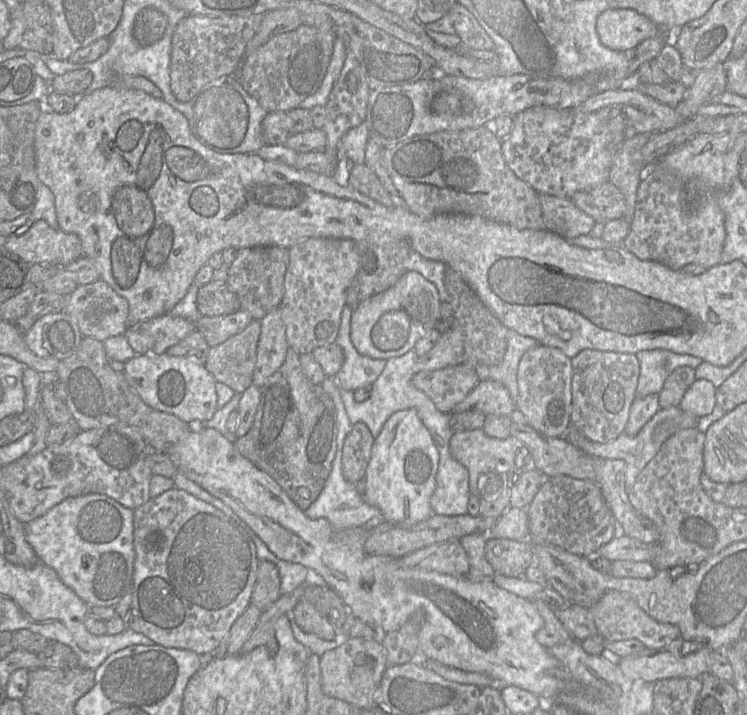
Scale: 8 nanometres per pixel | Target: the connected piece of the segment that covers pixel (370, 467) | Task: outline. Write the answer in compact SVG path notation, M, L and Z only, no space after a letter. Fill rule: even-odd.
M415 409L394 412L374 439L365 474L365 501L380 510L385 522L415 524L434 514L430 498L436 487L439 453Z

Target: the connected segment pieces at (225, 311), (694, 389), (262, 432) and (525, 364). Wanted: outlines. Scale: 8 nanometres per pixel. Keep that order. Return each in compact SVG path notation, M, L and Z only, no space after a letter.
M210 281L199 287L197 308L202 316L214 317L233 314L241 309L241 304L227 282Z
M696 379L683 395L678 407L685 416L700 418L708 415L716 405L715 392L716 388L712 382Z
M292 347L287 349L286 357L281 367L269 376L262 386L259 387L260 400L254 416L253 423L249 431L242 437L234 438L234 445L238 452L253 463L258 469L269 475L289 496L289 498L303 511L305 511L319 496L326 479L328 478L332 469L332 463L336 455L337 450L337 434L338 434L338 422L337 412L334 402L331 396L323 389L320 384L313 384L310 382L302 371L300 360L300 354Z
M537 344L520 359L518 372L518 408L528 419L529 425L549 437L564 437L570 425L572 411L571 358L561 350Z

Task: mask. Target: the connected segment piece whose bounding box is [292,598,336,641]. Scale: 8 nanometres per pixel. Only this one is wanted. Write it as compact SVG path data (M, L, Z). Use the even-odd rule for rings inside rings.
M301 598L292 610L297 625L306 633L323 640L334 640L336 631L332 624L309 601Z

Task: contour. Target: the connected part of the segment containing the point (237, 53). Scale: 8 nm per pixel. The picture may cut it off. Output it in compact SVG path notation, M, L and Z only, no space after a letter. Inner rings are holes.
M187 15L174 29L170 55L170 87L180 102L190 101L199 90L225 75L235 75L245 57L247 43L257 32L264 15L211 17Z

